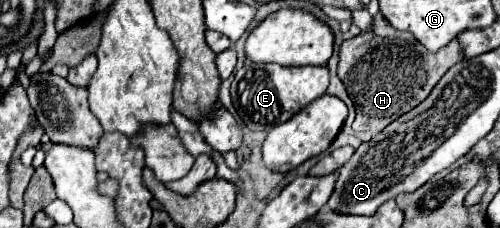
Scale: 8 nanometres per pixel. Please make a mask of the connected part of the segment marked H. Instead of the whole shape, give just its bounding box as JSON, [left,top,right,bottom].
[338,33,464,133]

